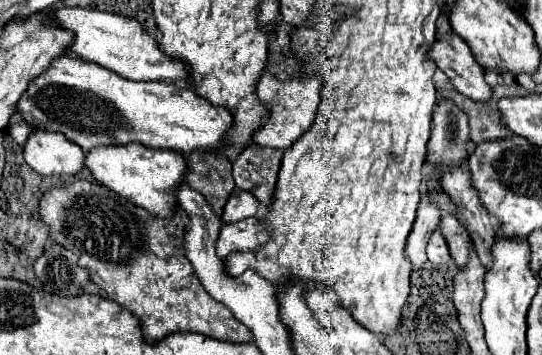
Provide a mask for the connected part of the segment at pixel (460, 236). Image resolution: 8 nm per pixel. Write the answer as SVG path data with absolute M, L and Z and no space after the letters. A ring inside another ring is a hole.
M442 213L438 231L446 237L446 243L450 245L450 255L456 261L456 265L464 267L470 257L470 245L472 245L472 239L470 239L466 227L454 215Z

